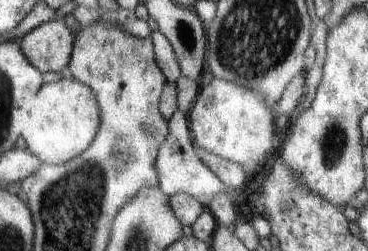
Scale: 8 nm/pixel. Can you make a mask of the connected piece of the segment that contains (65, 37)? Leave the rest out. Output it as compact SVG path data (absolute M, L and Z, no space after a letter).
M64 18L48 22L20 40L23 54L42 73L66 74L72 59L77 36Z

